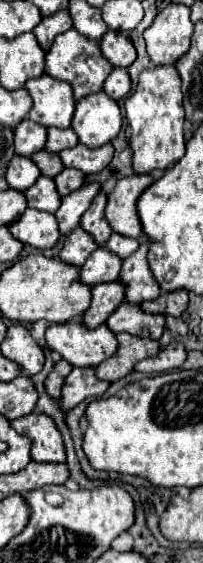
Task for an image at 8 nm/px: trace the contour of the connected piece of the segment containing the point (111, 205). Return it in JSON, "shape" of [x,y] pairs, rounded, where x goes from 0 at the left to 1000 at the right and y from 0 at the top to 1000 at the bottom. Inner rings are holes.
{"shape":[[[650,309],[581,320],[571,334],[532,348],[522,366],[522,391],[562,412],[640,423],[700,423],[709,409],[670,380],[670,359],[749,323],[759,320],[739,309]]]}

